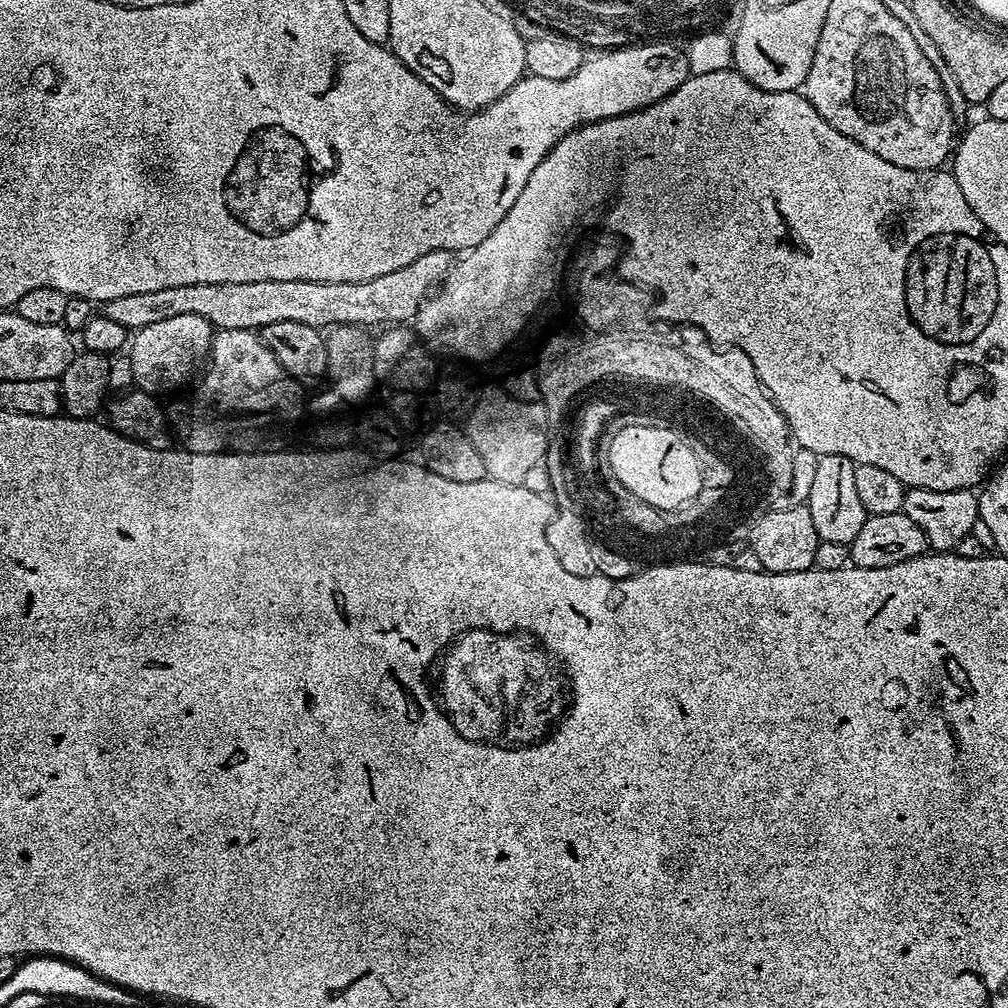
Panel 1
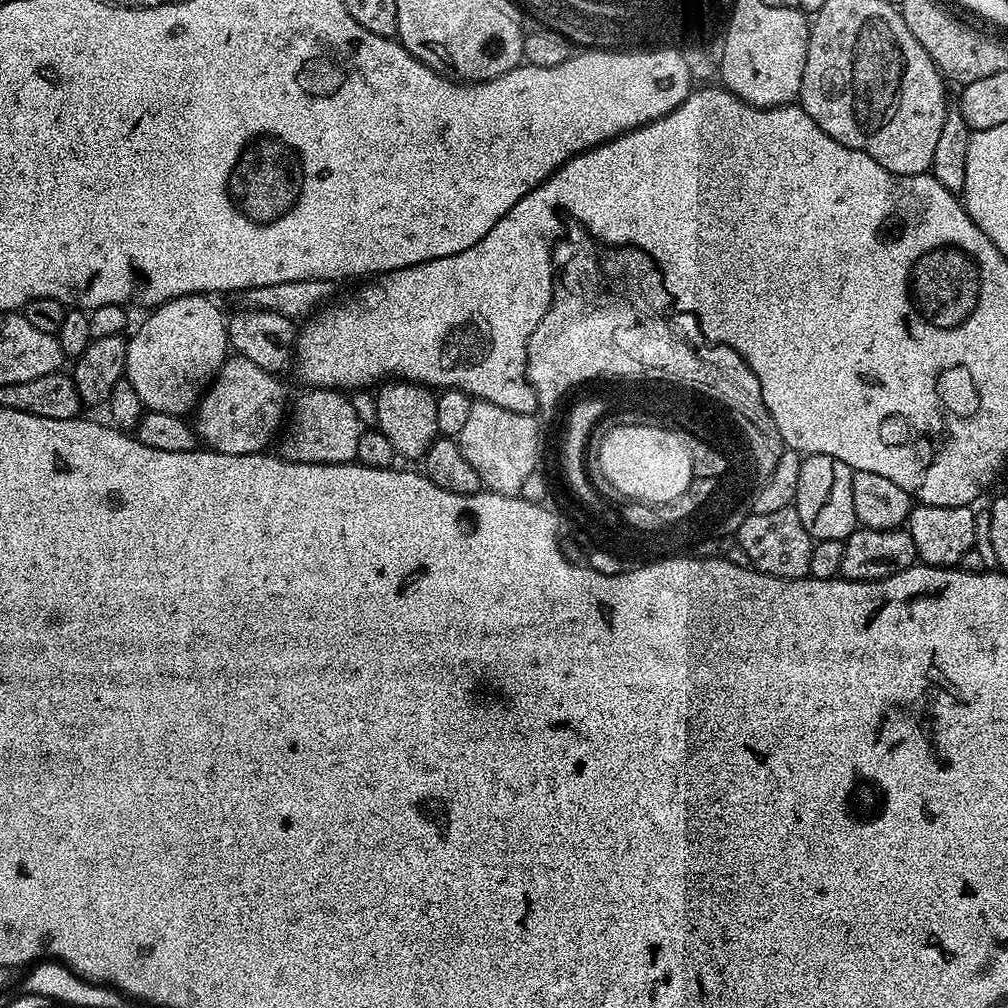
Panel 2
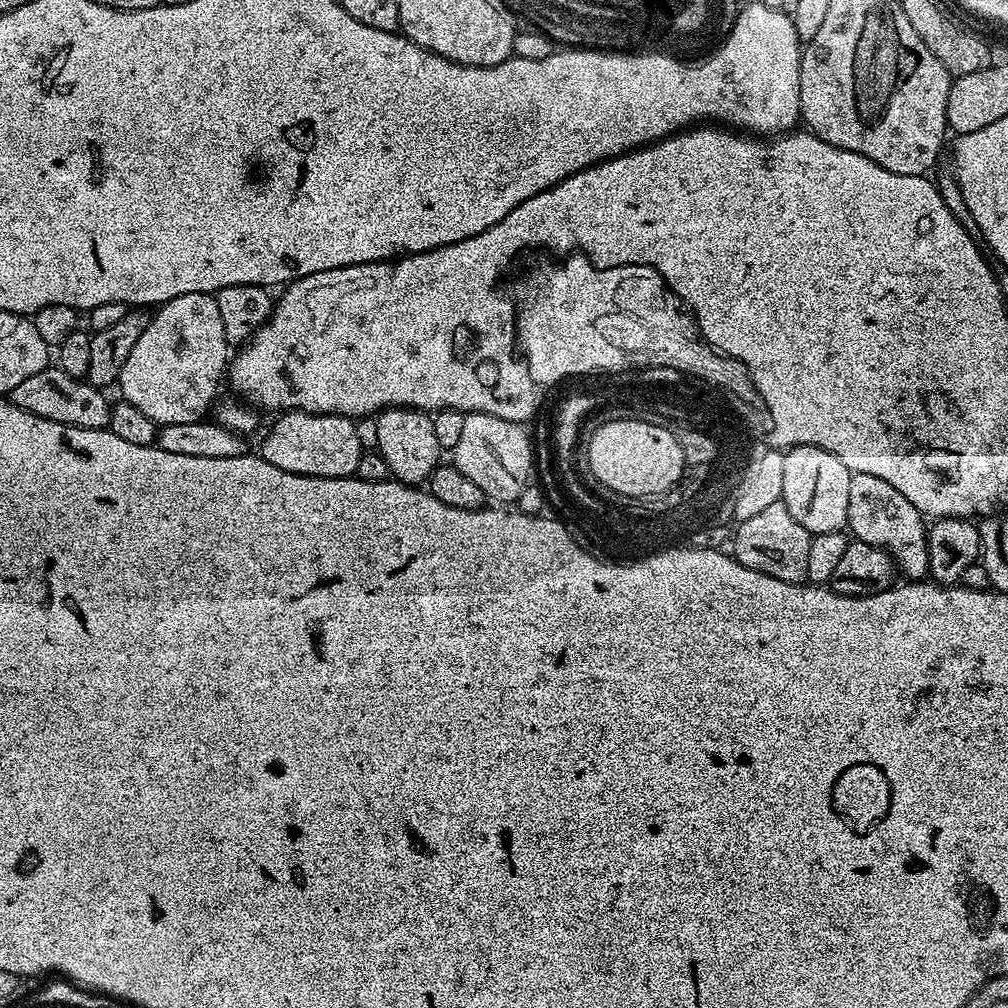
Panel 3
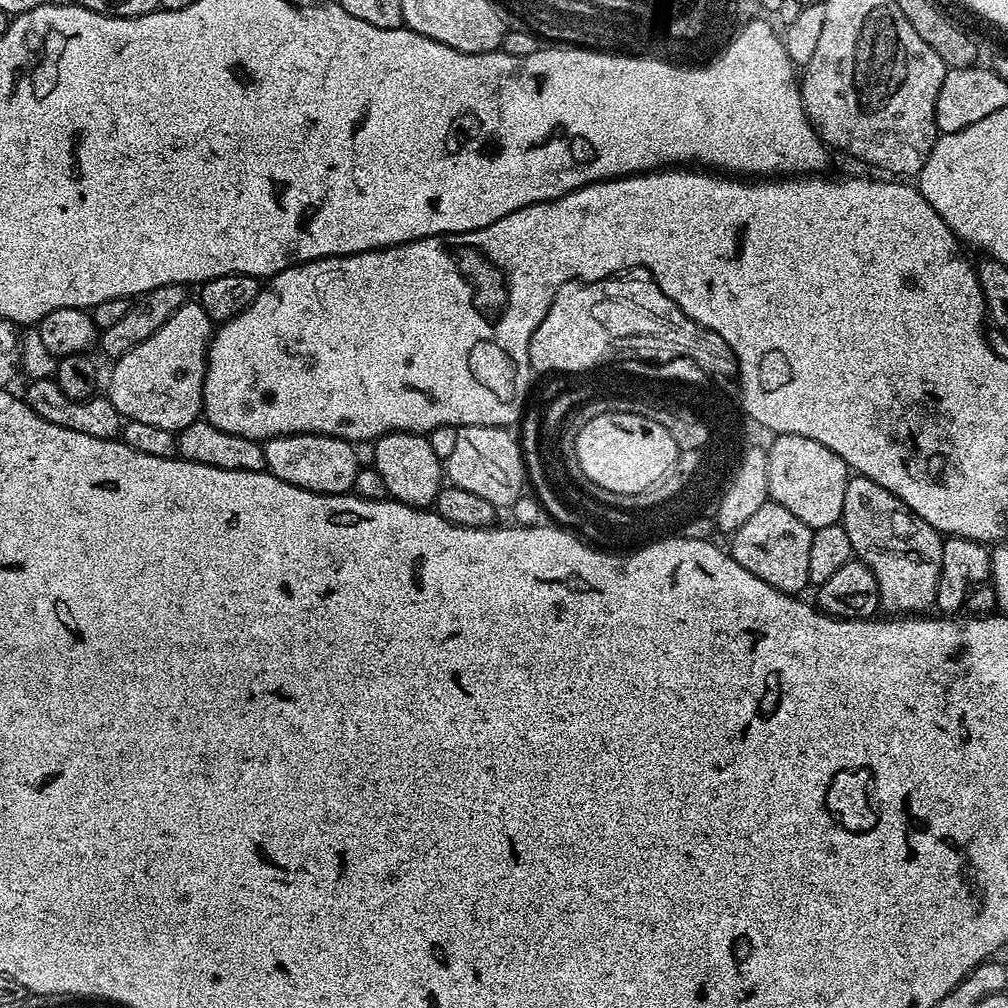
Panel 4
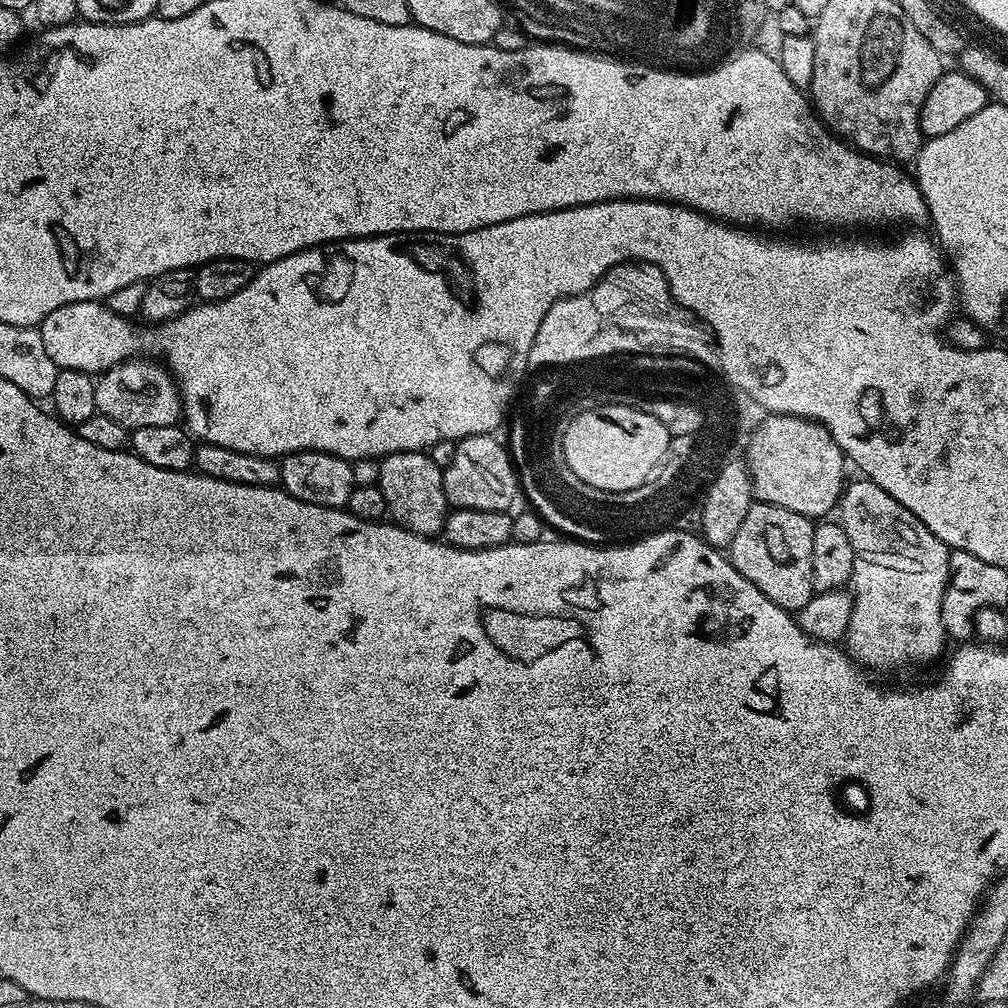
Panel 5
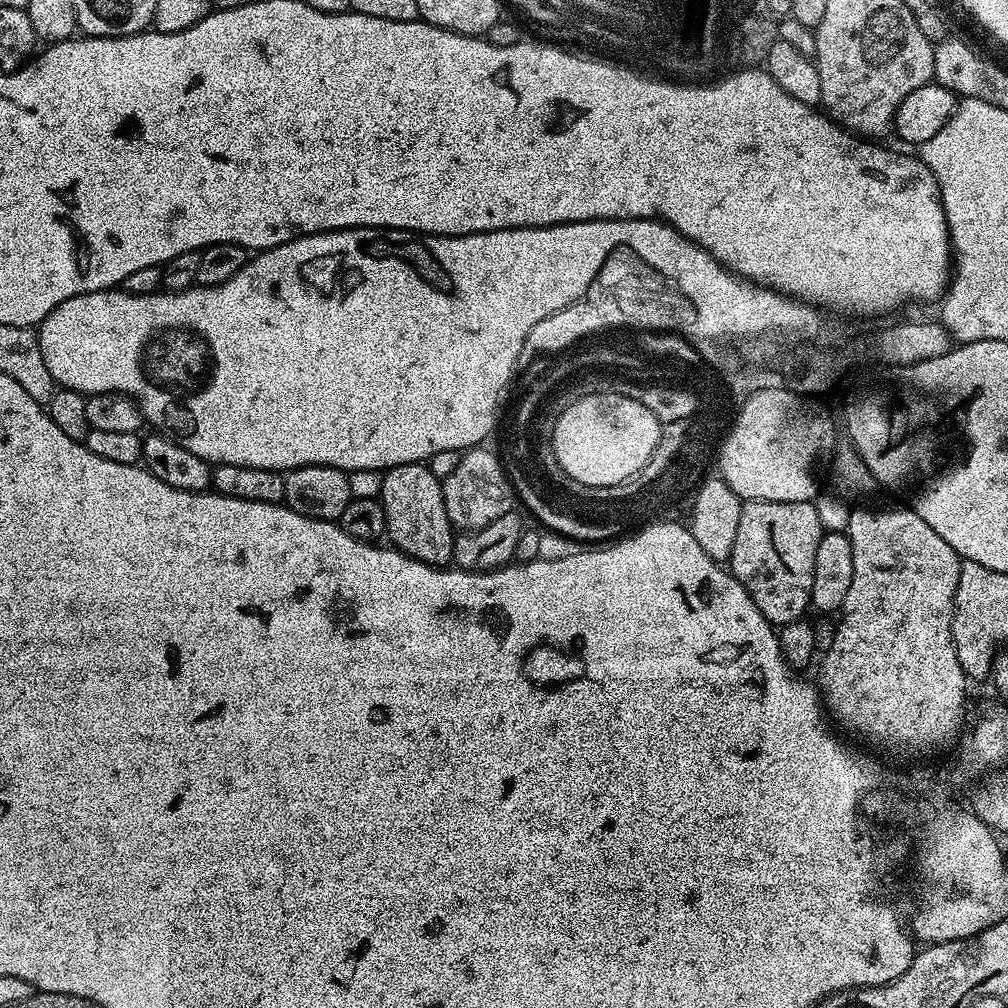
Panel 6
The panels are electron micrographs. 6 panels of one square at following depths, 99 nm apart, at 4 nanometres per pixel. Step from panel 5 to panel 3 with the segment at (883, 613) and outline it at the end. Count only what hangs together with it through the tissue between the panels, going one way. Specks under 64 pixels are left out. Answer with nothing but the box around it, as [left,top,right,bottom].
[847,474,929,582]

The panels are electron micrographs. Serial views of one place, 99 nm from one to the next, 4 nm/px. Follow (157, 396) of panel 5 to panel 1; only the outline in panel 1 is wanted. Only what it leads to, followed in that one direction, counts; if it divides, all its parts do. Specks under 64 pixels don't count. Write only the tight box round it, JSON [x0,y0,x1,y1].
[127,314,213,394]

